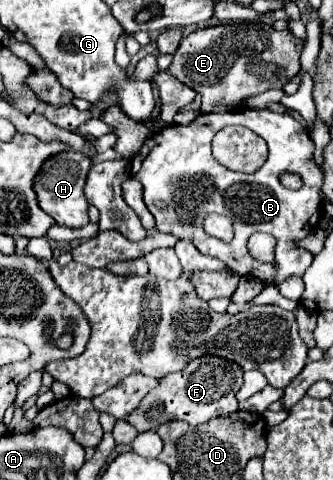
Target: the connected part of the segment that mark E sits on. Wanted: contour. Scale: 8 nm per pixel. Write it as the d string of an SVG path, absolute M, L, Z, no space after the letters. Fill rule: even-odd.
M222 23L196 29L184 37L168 71L202 95L204 113L224 113L230 105L238 105L246 97L280 89L290 81L300 71L304 45L292 31L278 31L268 23Z

